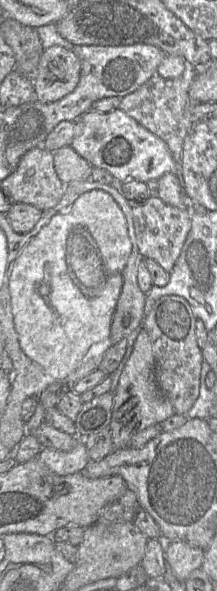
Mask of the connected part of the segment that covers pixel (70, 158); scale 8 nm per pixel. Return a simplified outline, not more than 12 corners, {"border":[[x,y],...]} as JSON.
{"border":[[70,145],[53,152],[65,185],[91,179],[93,167]]}

